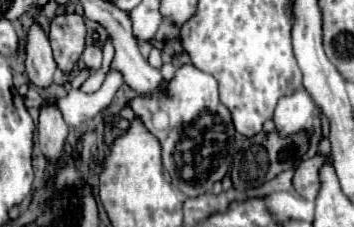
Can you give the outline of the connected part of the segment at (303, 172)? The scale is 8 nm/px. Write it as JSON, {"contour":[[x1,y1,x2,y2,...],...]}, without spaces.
{"contour":[[314,156,308,160,302,160,296,170,294,170,294,178,292,178,292,186,294,190,306,198,306,200,314,200,318,190,320,190,320,180,318,180,318,170,322,168,326,160,322,156]]}

